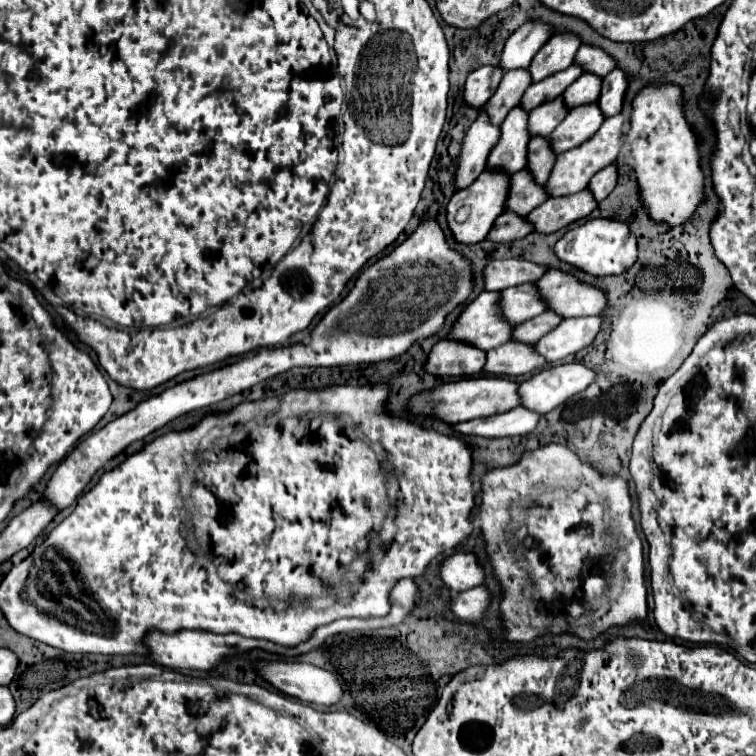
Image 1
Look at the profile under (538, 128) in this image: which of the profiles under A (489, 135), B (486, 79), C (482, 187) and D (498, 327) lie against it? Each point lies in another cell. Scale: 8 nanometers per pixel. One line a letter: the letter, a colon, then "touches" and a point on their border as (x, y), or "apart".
A: apart
B: apart
C: apart
D: apart

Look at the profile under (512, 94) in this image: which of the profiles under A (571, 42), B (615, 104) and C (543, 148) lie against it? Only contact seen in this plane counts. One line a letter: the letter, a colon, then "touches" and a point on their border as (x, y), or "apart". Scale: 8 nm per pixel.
A: touches (528, 75)
B: apart
C: apart

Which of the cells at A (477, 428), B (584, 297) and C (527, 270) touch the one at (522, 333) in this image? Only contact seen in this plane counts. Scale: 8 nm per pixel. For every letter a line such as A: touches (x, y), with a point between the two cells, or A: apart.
A: apart
B: touches (555, 314)
C: apart

